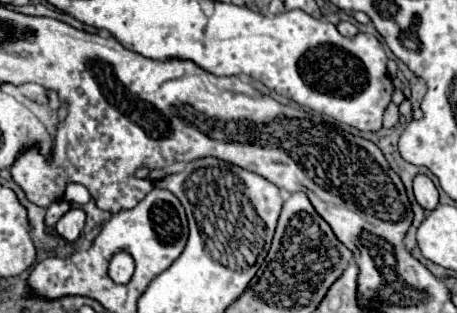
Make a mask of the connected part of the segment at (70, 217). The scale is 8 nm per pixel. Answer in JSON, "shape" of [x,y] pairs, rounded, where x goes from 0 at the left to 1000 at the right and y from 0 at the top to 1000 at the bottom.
{"shape":[[[153,665],[153,671],[127,703],[123,741],[127,741],[127,754],[136,754],[140,767],[162,773],[162,767],[171,767],[171,754],[179,748],[184,716],[188,716],[188,684],[184,684],[184,671],[175,671],[175,665]]]}

